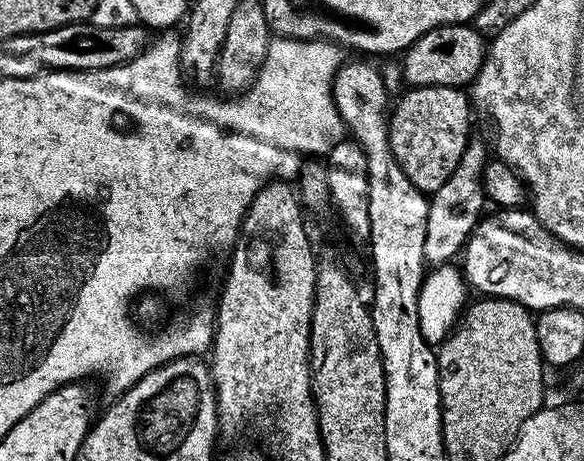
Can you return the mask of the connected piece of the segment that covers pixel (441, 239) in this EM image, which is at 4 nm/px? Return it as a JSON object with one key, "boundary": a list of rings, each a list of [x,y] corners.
{"boundary":[[[479,138],[471,139],[465,146],[465,154],[461,154],[461,162],[457,170],[453,170],[449,182],[445,182],[441,190],[430,193],[427,202],[429,218],[425,222],[425,261],[428,265],[438,266],[454,261],[454,256],[456,259],[466,248],[467,239],[471,237],[484,215],[483,169],[488,163],[488,145],[486,148]]]}

